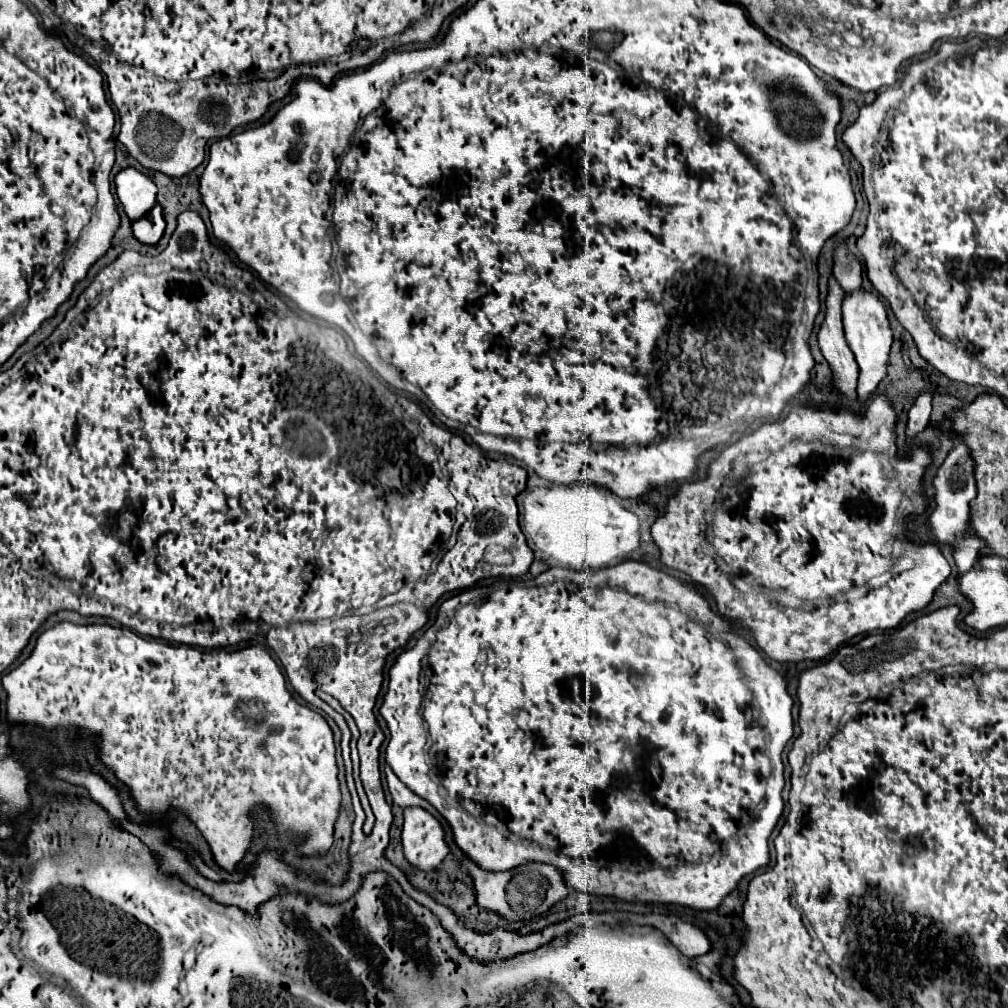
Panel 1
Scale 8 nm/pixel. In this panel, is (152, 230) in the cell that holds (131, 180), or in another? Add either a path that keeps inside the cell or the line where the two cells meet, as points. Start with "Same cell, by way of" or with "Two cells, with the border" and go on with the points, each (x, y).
Two cells, with the border (132, 224), (134, 223), (134, 220), (141, 219), (142, 216), (146, 215), (146, 212), (151, 211), (151, 209), (156, 204)

